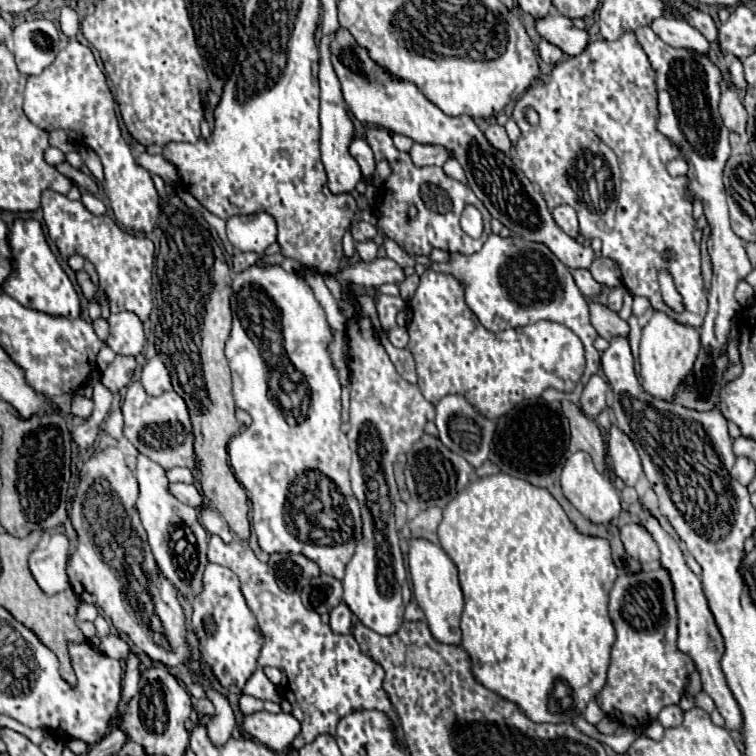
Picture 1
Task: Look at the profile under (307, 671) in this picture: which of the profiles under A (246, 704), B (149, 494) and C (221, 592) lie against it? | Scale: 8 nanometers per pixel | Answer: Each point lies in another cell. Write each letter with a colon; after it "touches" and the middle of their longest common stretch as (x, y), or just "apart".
A: apart
B: touches (207, 548)
C: touches (247, 604)

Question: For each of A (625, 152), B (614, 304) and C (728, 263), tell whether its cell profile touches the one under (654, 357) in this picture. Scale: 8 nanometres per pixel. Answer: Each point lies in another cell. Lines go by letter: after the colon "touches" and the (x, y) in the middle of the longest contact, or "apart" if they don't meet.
A: touches (676, 319)
B: apart
C: touches (700, 336)

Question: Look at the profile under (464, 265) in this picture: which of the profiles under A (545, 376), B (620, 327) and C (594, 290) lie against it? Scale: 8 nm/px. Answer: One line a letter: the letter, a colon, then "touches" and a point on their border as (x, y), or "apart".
A: touches (518, 327)
B: touches (590, 319)
C: touches (577, 286)

